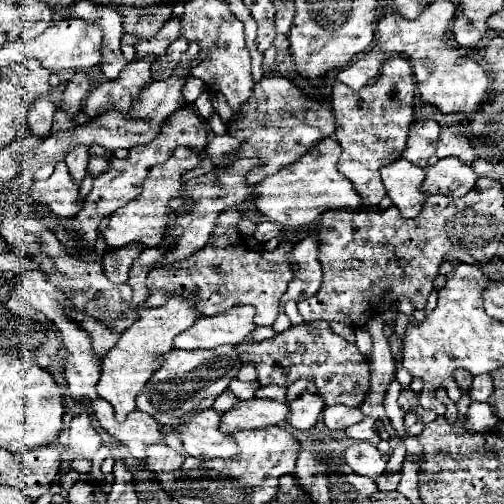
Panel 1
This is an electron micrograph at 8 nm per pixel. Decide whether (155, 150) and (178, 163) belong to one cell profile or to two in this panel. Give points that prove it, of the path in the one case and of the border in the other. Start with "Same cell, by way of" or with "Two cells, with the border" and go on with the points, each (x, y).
Two cells, with the border (132, 200), (137, 198), (143, 191), (143, 184), (147, 181), (150, 171), (155, 166), (166, 162), (179, 146), (191, 147), (198, 153), (203, 154)

